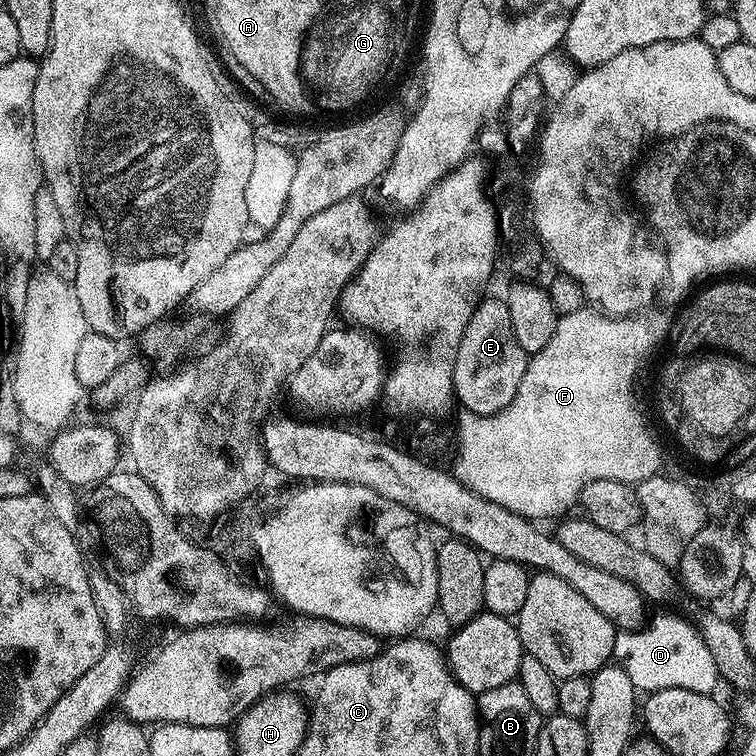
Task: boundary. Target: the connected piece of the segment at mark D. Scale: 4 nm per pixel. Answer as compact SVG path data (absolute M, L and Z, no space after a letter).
M660 616L639 630L619 631L615 638L613 659L637 691L646 694L670 688L706 694L714 691L712 689L720 682L714 658L695 625L676 616Z

